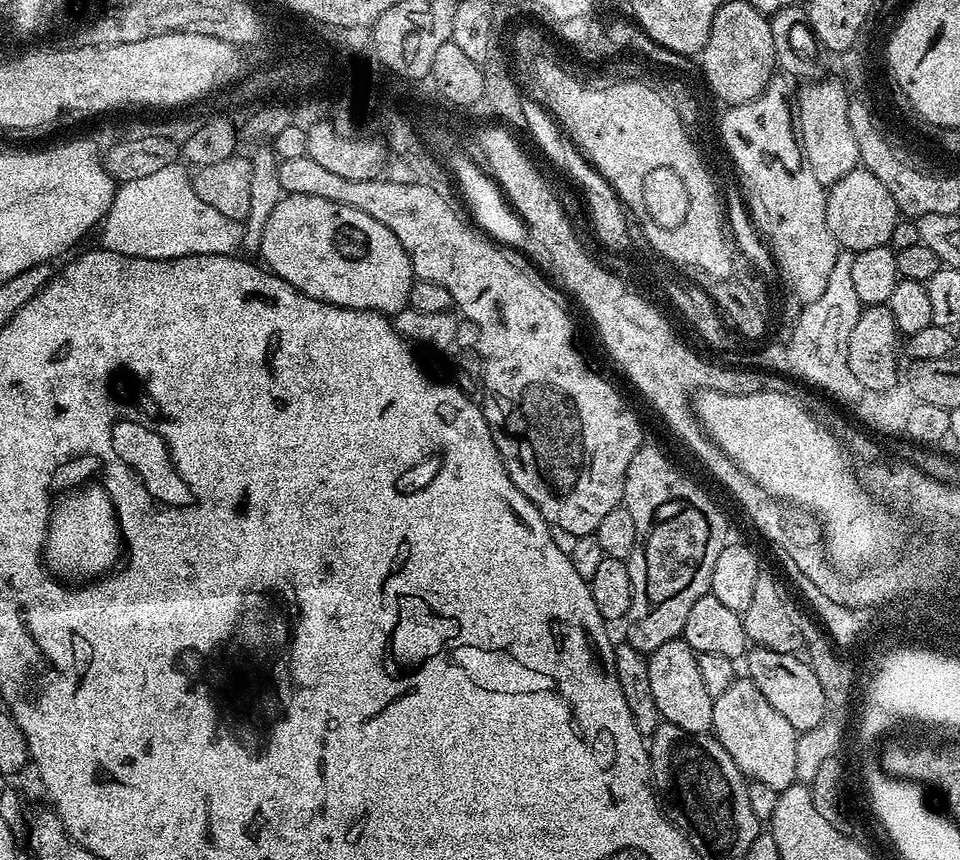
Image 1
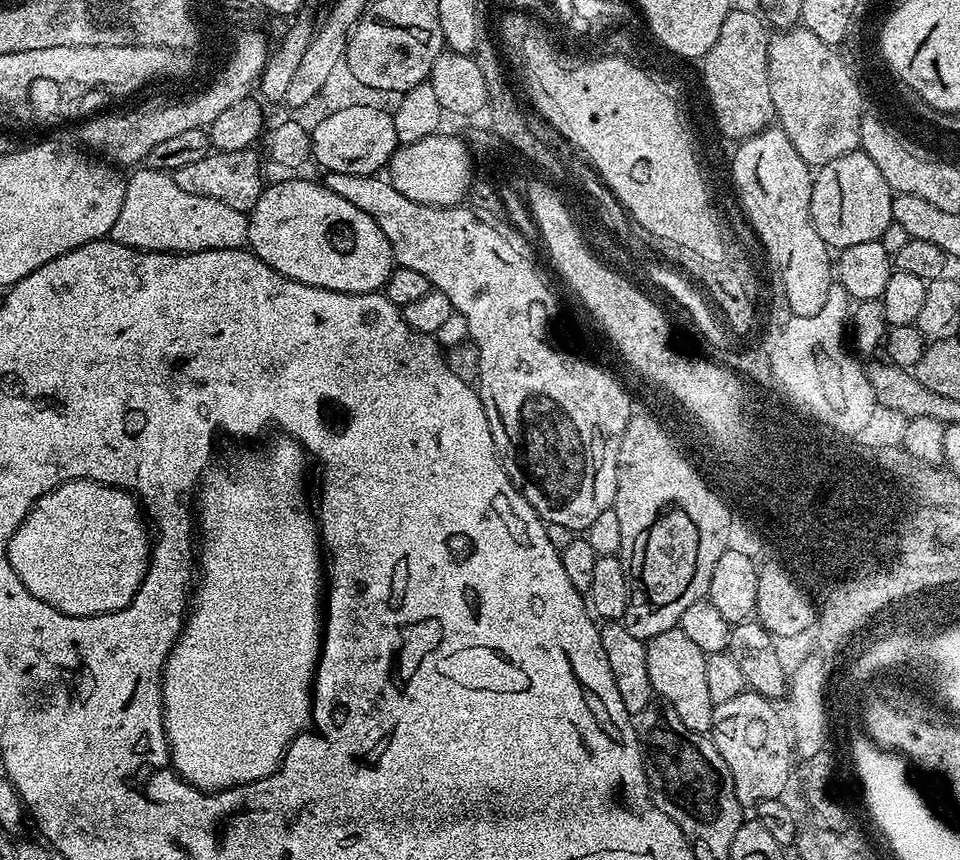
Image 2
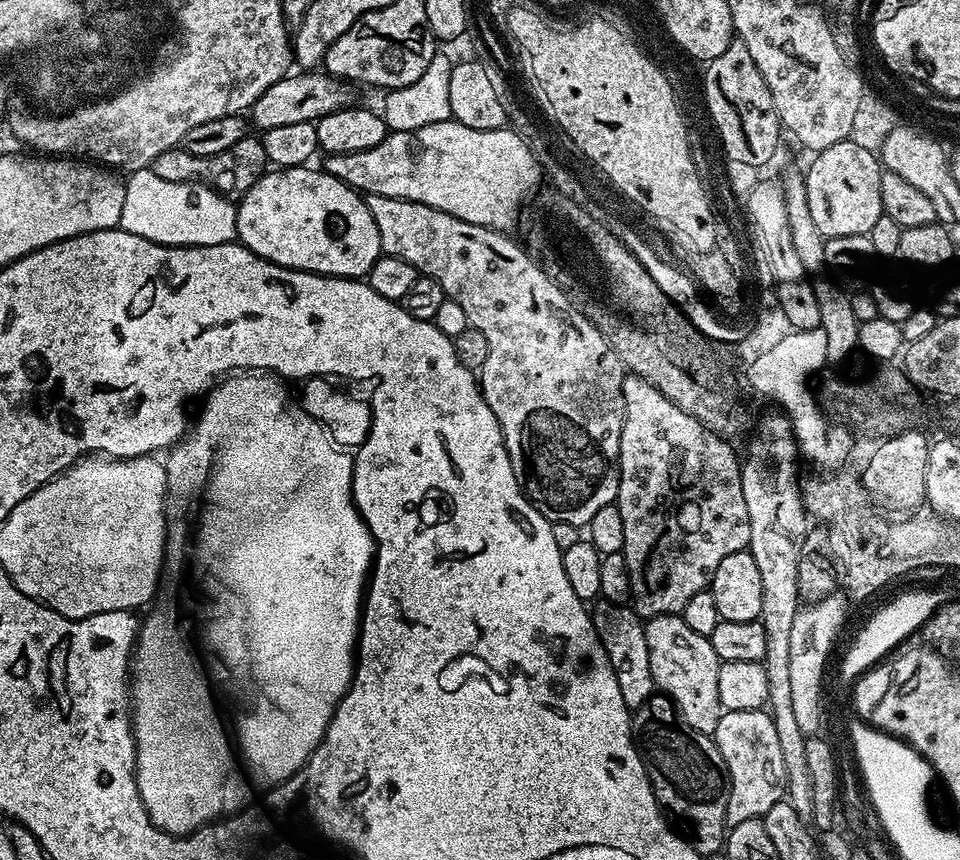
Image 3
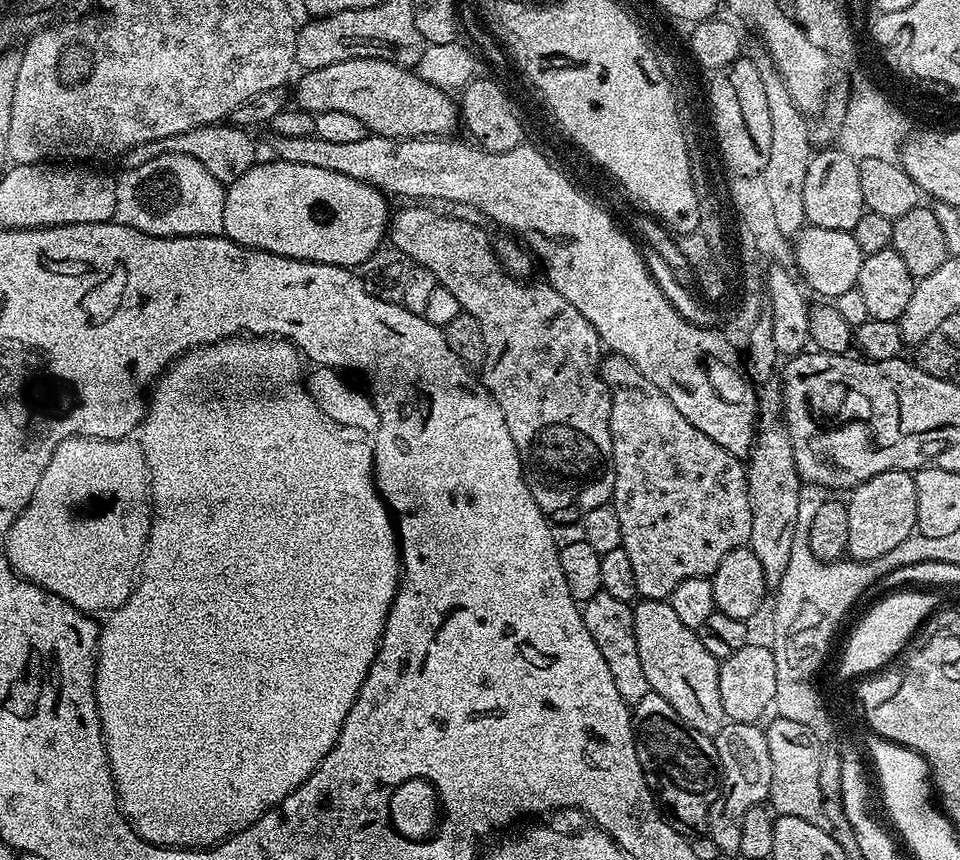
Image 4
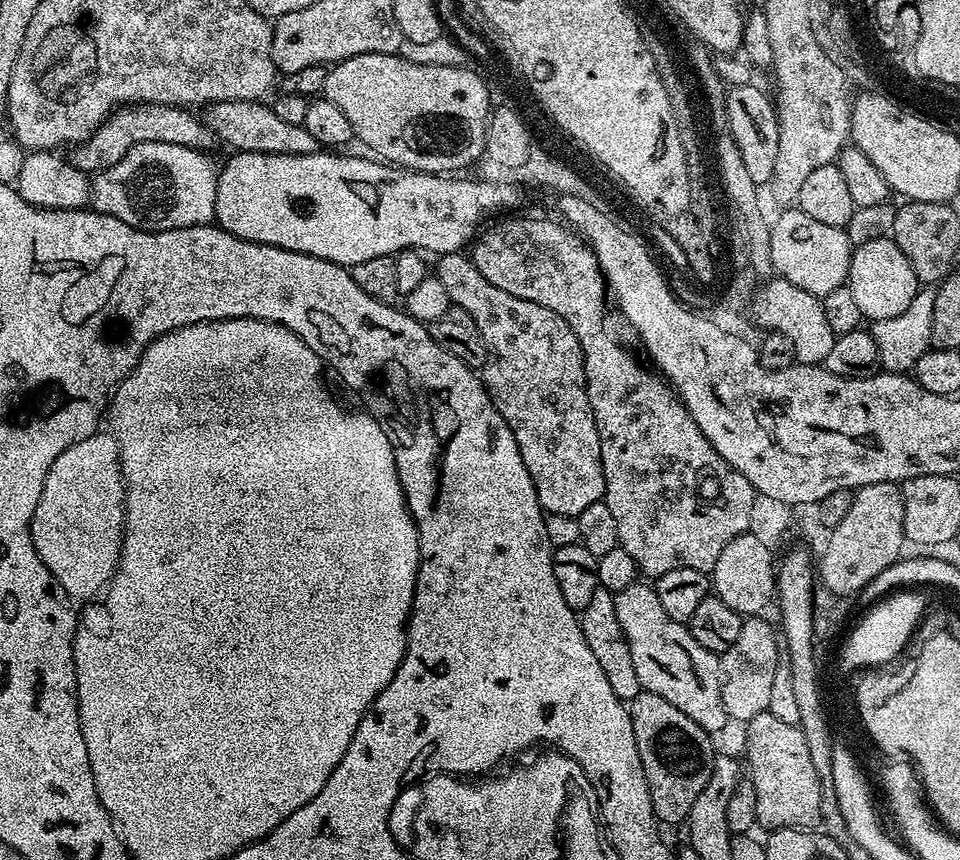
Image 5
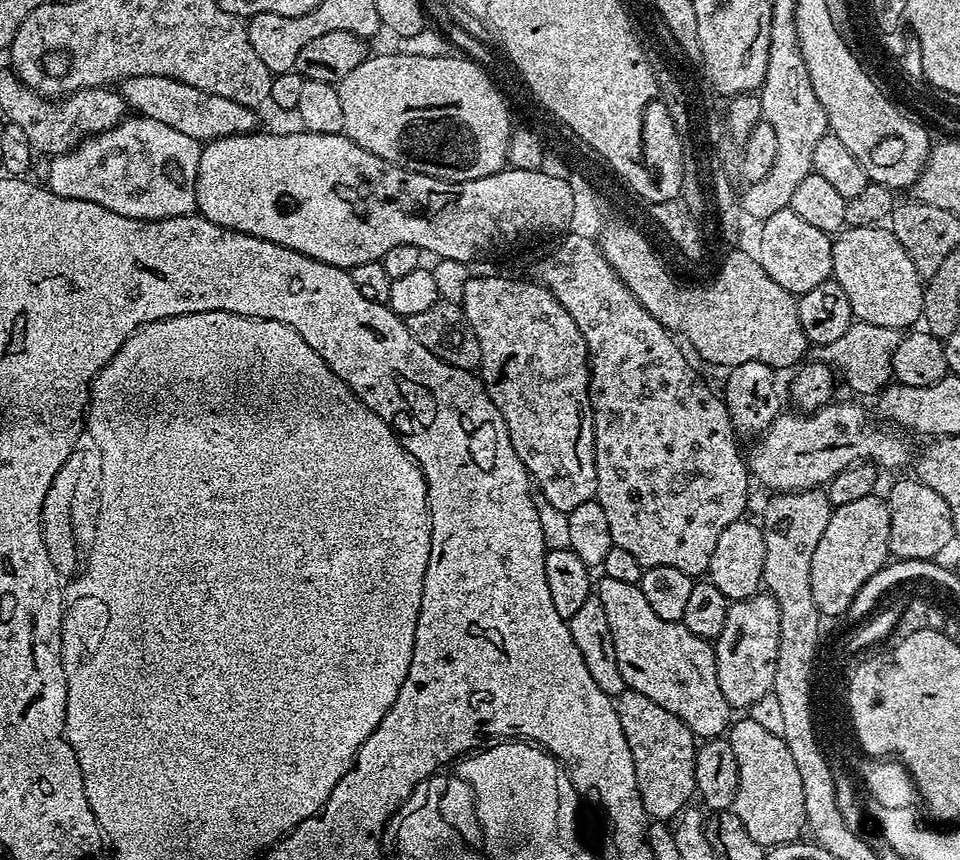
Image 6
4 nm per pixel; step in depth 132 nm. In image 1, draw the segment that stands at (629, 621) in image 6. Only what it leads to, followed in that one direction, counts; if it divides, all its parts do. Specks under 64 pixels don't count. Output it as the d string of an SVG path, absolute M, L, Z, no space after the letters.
M682 638L665 642L648 656L650 690L660 711L661 721L678 726L687 732L704 734L712 727L712 701L698 671L698 653Z

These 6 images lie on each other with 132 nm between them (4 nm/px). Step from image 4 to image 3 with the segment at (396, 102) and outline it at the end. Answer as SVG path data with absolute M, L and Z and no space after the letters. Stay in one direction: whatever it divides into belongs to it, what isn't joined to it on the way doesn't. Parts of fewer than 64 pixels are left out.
M300 70L295 74L283 76L278 82L274 82L274 86L270 86L270 90L266 90L266 94L262 94L252 104L250 120L255 127L257 124L261 133L274 130L274 126L287 126L293 122L315 122L326 114L349 107L353 103L352 96L348 93L349 85L345 81L329 76L323 70Z

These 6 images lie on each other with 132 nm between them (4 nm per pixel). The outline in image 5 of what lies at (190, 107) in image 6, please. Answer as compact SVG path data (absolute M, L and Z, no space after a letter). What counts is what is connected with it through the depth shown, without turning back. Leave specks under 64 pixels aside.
M260 100L214 102L203 109L202 119L210 126L217 141L226 143L236 152L261 152L262 154L310 154L321 151L320 145L303 124L285 122L274 110Z

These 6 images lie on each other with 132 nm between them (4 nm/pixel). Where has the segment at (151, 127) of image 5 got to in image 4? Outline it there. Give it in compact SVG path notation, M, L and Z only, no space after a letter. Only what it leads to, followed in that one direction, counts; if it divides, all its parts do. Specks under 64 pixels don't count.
M221 122L217 125L208 124L205 128L186 130L186 134L135 144L133 148L124 153L122 163L124 163L125 169L137 168L150 162L152 158L177 152L202 162L202 166L206 166L206 170L210 170L210 174L214 174L214 178L218 178L221 184L227 186L238 178L242 178L242 174L246 174L246 170L250 170L252 165L257 163L256 144L252 141L252 136L251 131L236 128L231 122Z

